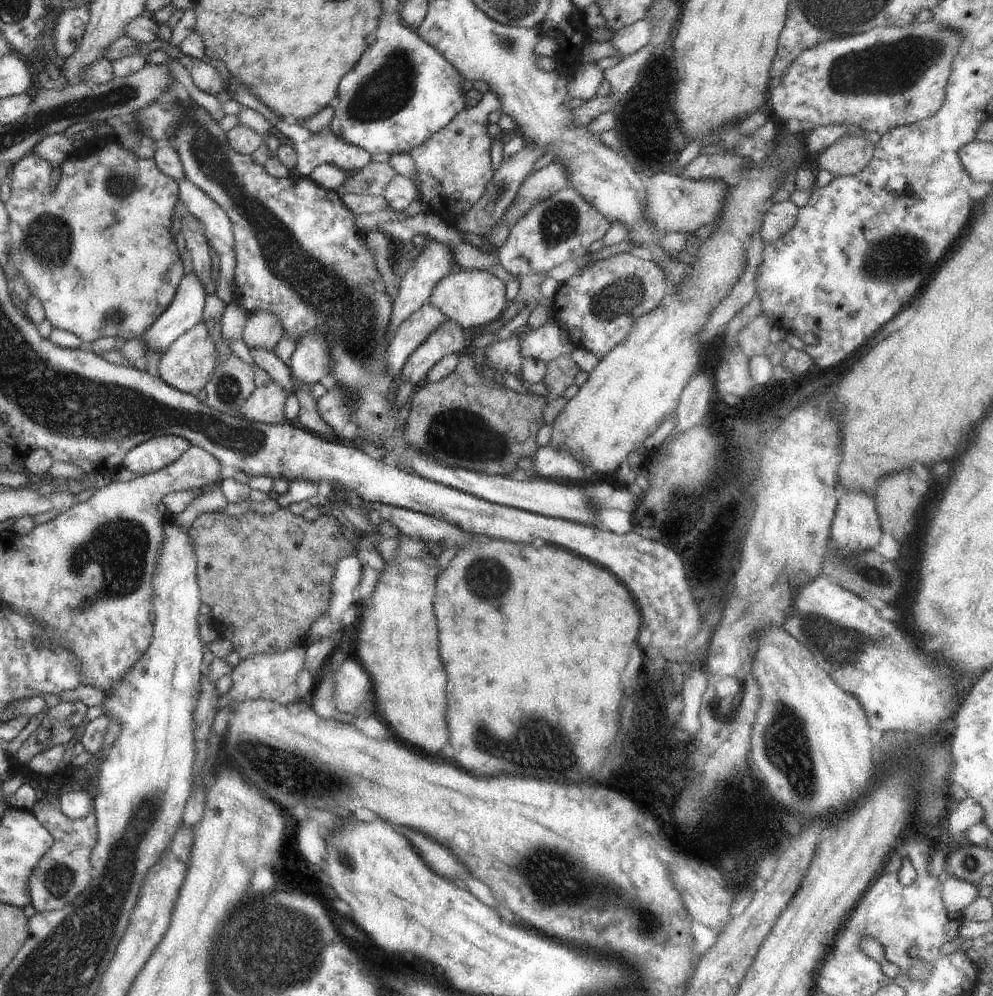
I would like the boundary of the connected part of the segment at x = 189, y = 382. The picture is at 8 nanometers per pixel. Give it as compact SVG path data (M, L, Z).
M199 320L195 326L177 336L161 353L157 362L157 376L167 386L195 396L211 378L215 364L217 364L215 339L208 334L205 323Z

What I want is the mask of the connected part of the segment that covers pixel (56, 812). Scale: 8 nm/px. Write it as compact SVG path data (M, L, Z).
M45 799L37 800L30 811L51 834L53 844L35 863L28 878L29 904L35 912L57 910L71 902L89 884L89 854L91 846L95 844L95 816L92 812L87 812L78 819L67 818L59 808L50 805Z

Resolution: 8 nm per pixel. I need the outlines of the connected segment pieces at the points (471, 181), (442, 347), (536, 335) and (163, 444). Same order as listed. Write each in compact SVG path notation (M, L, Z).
M487 91L482 94L479 104L460 110L441 130L408 150L415 166L412 181L416 185L421 211L435 214L448 225L455 226L461 214L465 214L483 196L494 173L489 159L492 138L487 132L487 116L494 110L499 110L499 98Z
M448 319L443 320L426 338L407 356L400 374L416 388L427 372L443 356L452 353L461 354L465 349L465 334L461 326Z
M547 320L540 328L519 334L519 338L521 357L534 357L545 363L570 355L573 348L553 320Z
M157 435L124 454L122 466L135 475L149 474L169 466L189 445L187 440L179 436Z

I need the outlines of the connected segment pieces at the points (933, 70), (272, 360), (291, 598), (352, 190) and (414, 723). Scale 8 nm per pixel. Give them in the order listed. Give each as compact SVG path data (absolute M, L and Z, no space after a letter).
M913 19L900 27L873 27L853 36L825 40L803 50L787 66L787 70L778 76L779 85L770 86L766 102L780 121L797 121L805 134L816 126L847 124L882 135L887 130L919 122L937 112L945 100L947 76L951 74L951 61L959 50L961 38L963 34L947 30L947 26Z
M249 349L247 352L251 357L250 362L263 370L270 382L283 390L287 396L293 394L296 388L292 384L292 375L289 373L288 366L285 366L273 352L267 353L256 349Z
M285 506L280 507L271 514L247 512L247 514L239 516L226 516L222 513L206 512L199 514L197 518L191 521L191 524L187 527L187 534L191 536L191 546L193 546L193 554L195 554L196 558L195 574L200 592L200 601L210 607L211 625L214 630L220 638L231 643L240 659L244 659L253 653L272 654L276 651L288 650L289 647L305 644L308 628L319 616L322 616L327 611L334 565L342 557L353 554L353 542L348 542L341 536L339 527L338 521L329 513L319 515L313 522L305 522L301 515L291 514Z
M370 162L367 166L350 173L339 188L335 188L337 196L343 194L362 194L377 196L383 187L397 172L387 162Z
M399 534L396 537L396 548L394 555L391 559L384 562L383 567L380 569L379 577L374 585L372 594L367 599L361 599L356 604L357 610L361 618L357 620L356 624L359 630L357 630L357 642L355 642L355 651L352 656L356 662L365 670L365 673L369 676L372 685L373 702L381 710L383 718L385 718L386 726L391 728L397 735L400 742L404 745L408 745L410 748L415 749L421 754L429 752L427 756L435 759L437 752L443 752L441 756L445 758L445 749L448 743L446 732L446 708L445 702L443 702L443 690L445 690L445 674L443 674L443 666L439 662L439 656L437 656L437 638L435 638L435 618L431 614L431 600L434 598L434 585L438 576L438 566L436 565L436 558L431 556L428 552L427 542Z

